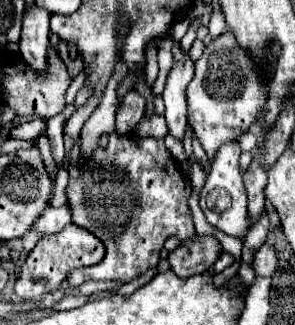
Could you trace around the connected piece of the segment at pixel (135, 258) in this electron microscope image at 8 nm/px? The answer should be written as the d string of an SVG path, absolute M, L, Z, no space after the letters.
M115 133L109 135L109 145L107 149L99 149L93 153L93 161L89 167L79 167L79 141L73 147L71 153L71 167L69 167L69 185L67 185L67 201L71 205L73 213L73 223L87 229L93 233L101 243L105 245L105 257L93 267L83 267L67 273L65 289L77 289L87 281L121 281L129 283L141 273L153 269L159 261L159 249L163 247L165 239L171 233L183 233L185 239L195 235L193 229L193 215L189 209L189 197L191 197L191 183L189 179L181 173L177 161L169 155L163 139L153 139L153 137L137 137L137 135L127 135L127 137L117 137Z

